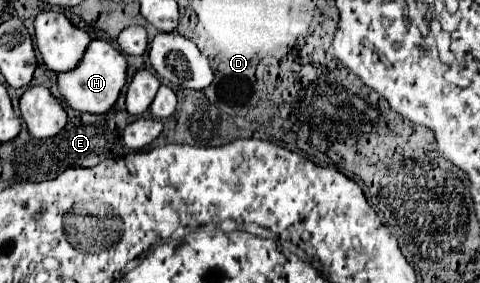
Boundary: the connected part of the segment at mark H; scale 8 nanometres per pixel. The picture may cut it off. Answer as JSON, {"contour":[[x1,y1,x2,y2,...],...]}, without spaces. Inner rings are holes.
{"contour":[[95,39,87,47,87,53,85,53,79,69,73,69,71,73,59,73,57,77,59,77,59,81,57,81,59,91,63,93,63,97,67,99,67,105,73,111,107,113,115,105,115,101,127,81,127,61,111,43,107,43,103,39]]}

